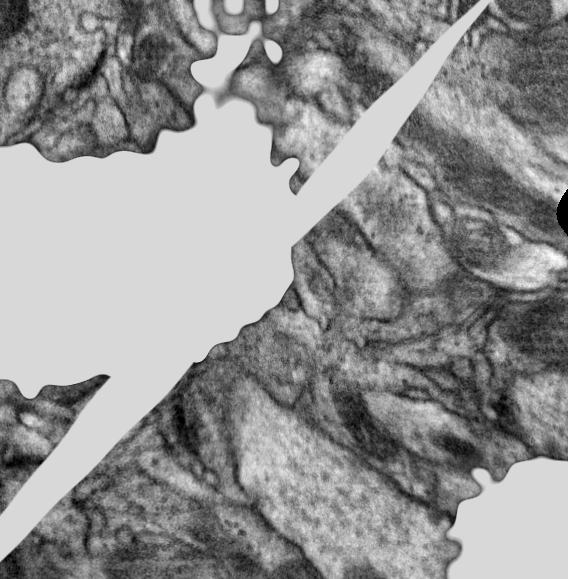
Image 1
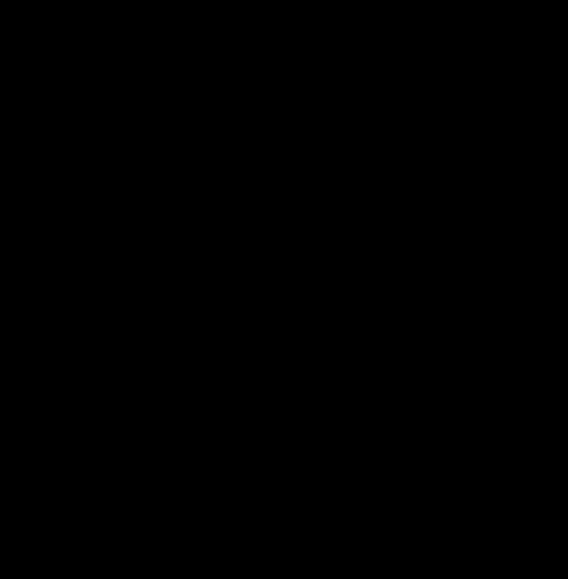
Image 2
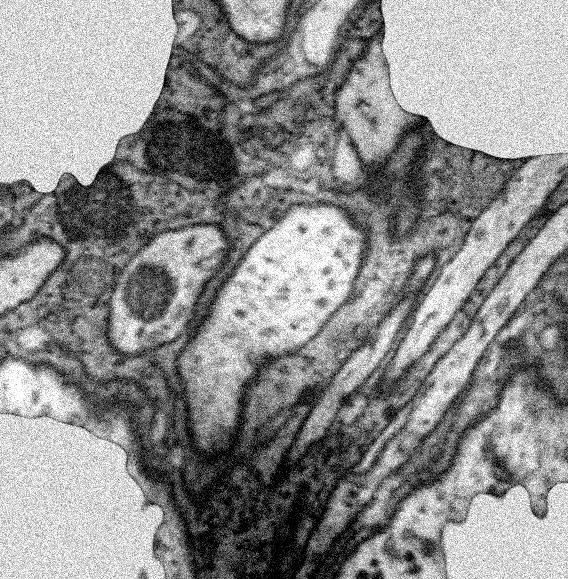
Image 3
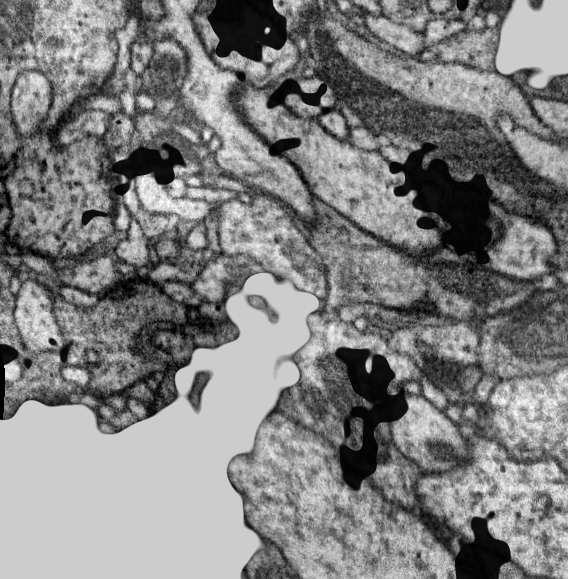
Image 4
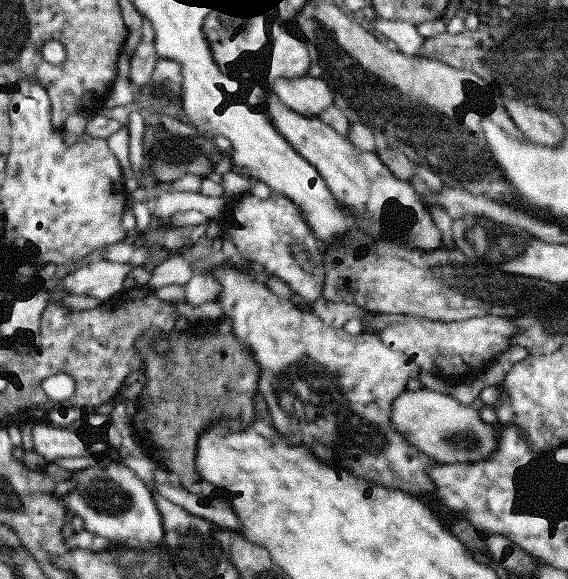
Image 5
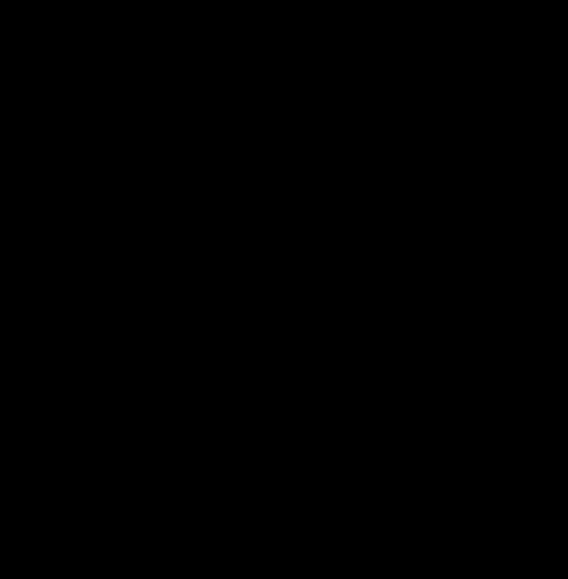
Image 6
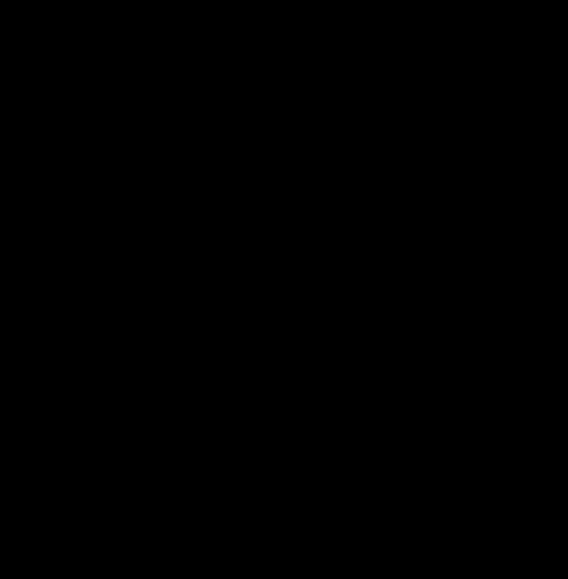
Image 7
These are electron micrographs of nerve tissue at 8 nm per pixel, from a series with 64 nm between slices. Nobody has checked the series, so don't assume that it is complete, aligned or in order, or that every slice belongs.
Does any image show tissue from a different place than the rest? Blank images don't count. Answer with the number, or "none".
3

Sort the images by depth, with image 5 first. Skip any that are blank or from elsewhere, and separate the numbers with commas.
5, 4, 1

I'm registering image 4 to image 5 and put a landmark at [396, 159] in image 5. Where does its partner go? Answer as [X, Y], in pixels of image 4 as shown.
[392, 151]

